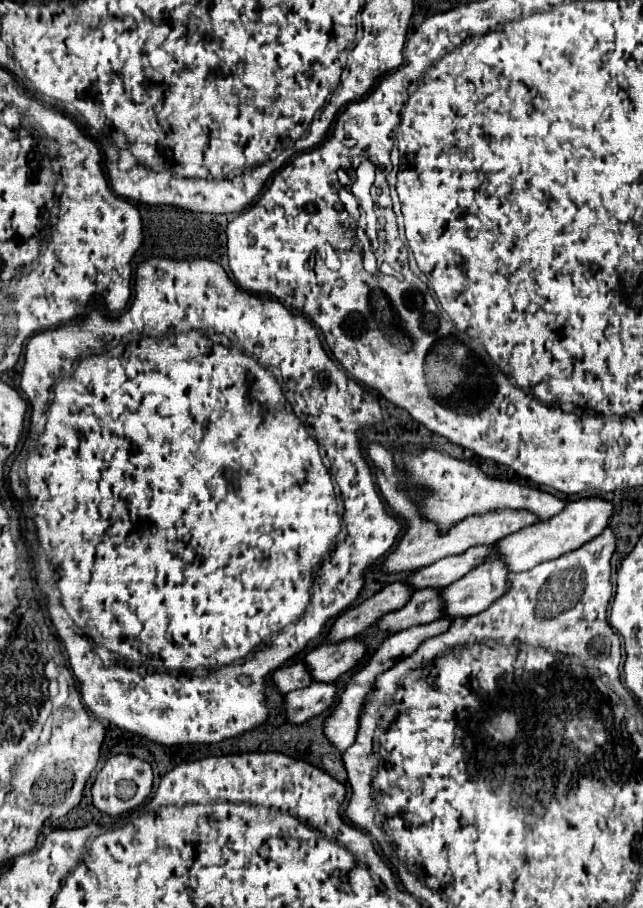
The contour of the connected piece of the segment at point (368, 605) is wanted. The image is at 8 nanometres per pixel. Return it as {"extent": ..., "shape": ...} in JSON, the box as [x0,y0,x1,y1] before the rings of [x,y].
{"extent":[330,582,412,642],"shape":[[[392,582],[386,588],[382,588],[372,598],[364,600],[362,604],[346,610],[340,614],[330,630],[330,642],[338,642],[344,638],[354,638],[370,630],[382,616],[388,612],[400,610],[410,598],[412,588],[408,588],[408,582]]]}

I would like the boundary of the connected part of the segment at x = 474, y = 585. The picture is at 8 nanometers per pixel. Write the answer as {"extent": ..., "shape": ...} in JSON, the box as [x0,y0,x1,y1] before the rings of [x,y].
{"extent":[442,562,508,616],"shape":[[[484,562],[480,568],[476,568],[474,572],[468,572],[468,576],[452,582],[450,586],[446,586],[442,590],[442,600],[444,600],[444,616],[474,616],[478,612],[482,612],[484,608],[488,608],[490,604],[494,604],[494,600],[498,600],[500,596],[504,596],[504,592],[508,592],[508,568],[504,568],[504,564],[488,564]]]}

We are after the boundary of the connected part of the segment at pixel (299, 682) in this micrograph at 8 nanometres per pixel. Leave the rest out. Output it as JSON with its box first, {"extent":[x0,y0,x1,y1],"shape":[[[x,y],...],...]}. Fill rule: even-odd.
{"extent":[272,662,312,694],"shape":[[[296,662],[292,666],[278,668],[272,678],[282,694],[288,694],[288,692],[298,690],[298,688],[306,688],[312,684],[312,674],[308,672],[304,662]]]}

